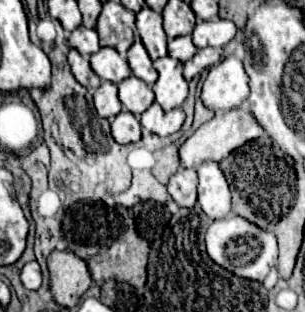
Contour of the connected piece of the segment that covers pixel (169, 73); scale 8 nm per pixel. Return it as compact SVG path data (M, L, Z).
M165 56L155 60L153 66L159 72L159 80L153 84L155 102L161 104L163 110L181 106L187 98L187 80L183 78L183 64L179 60L173 60L171 56Z

